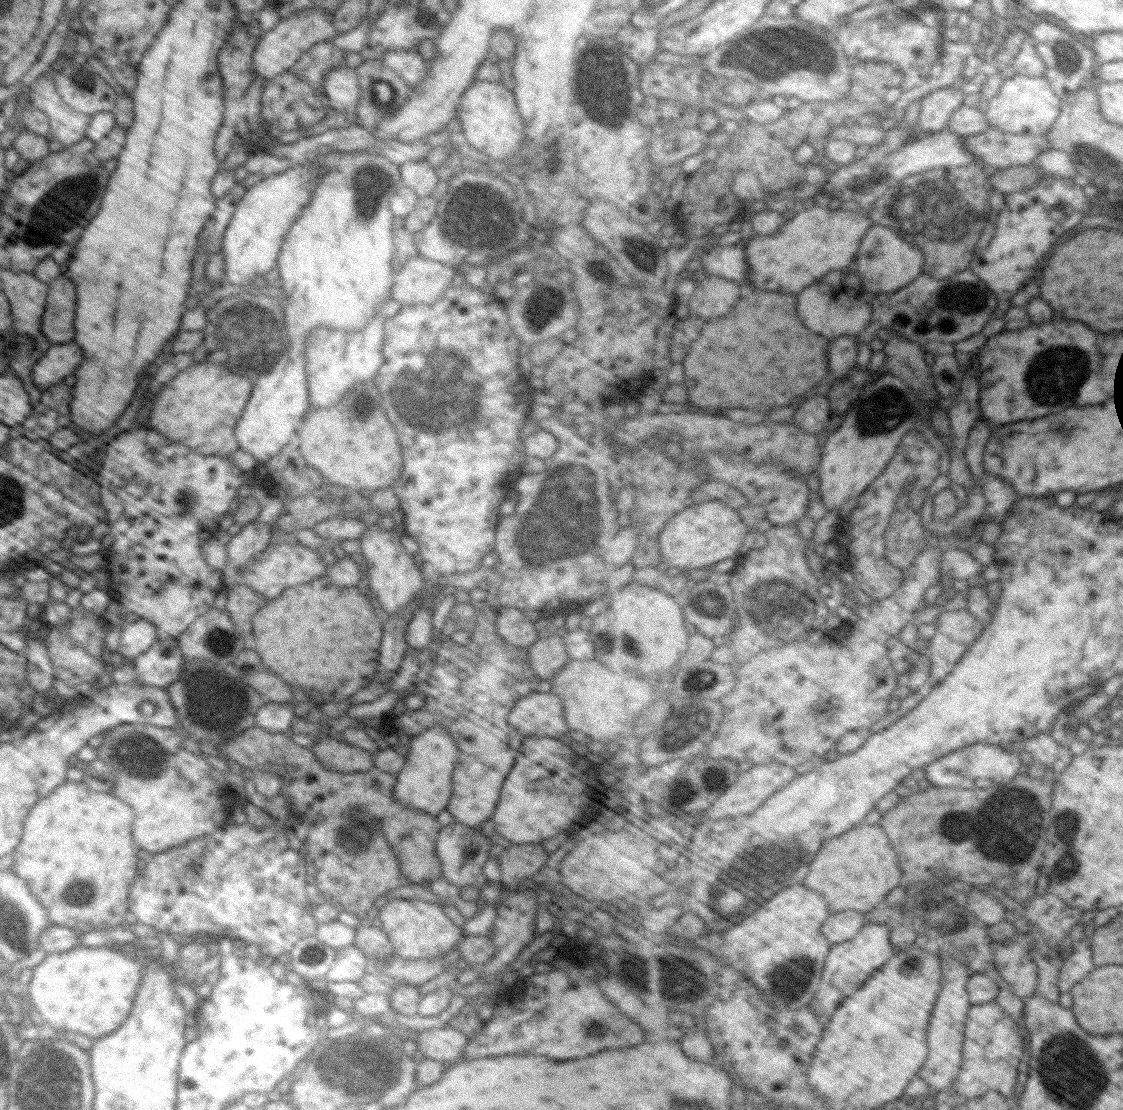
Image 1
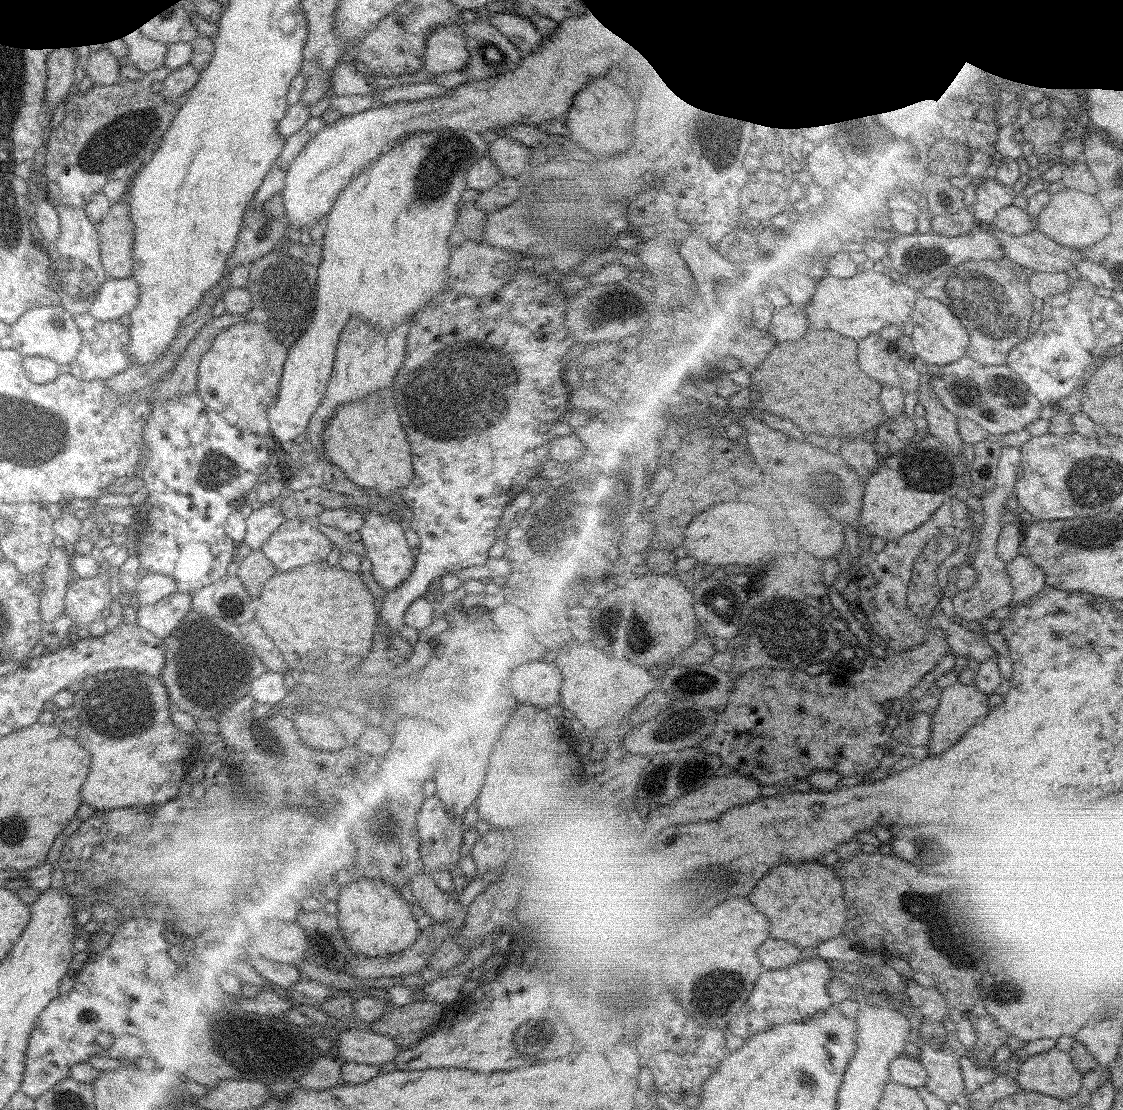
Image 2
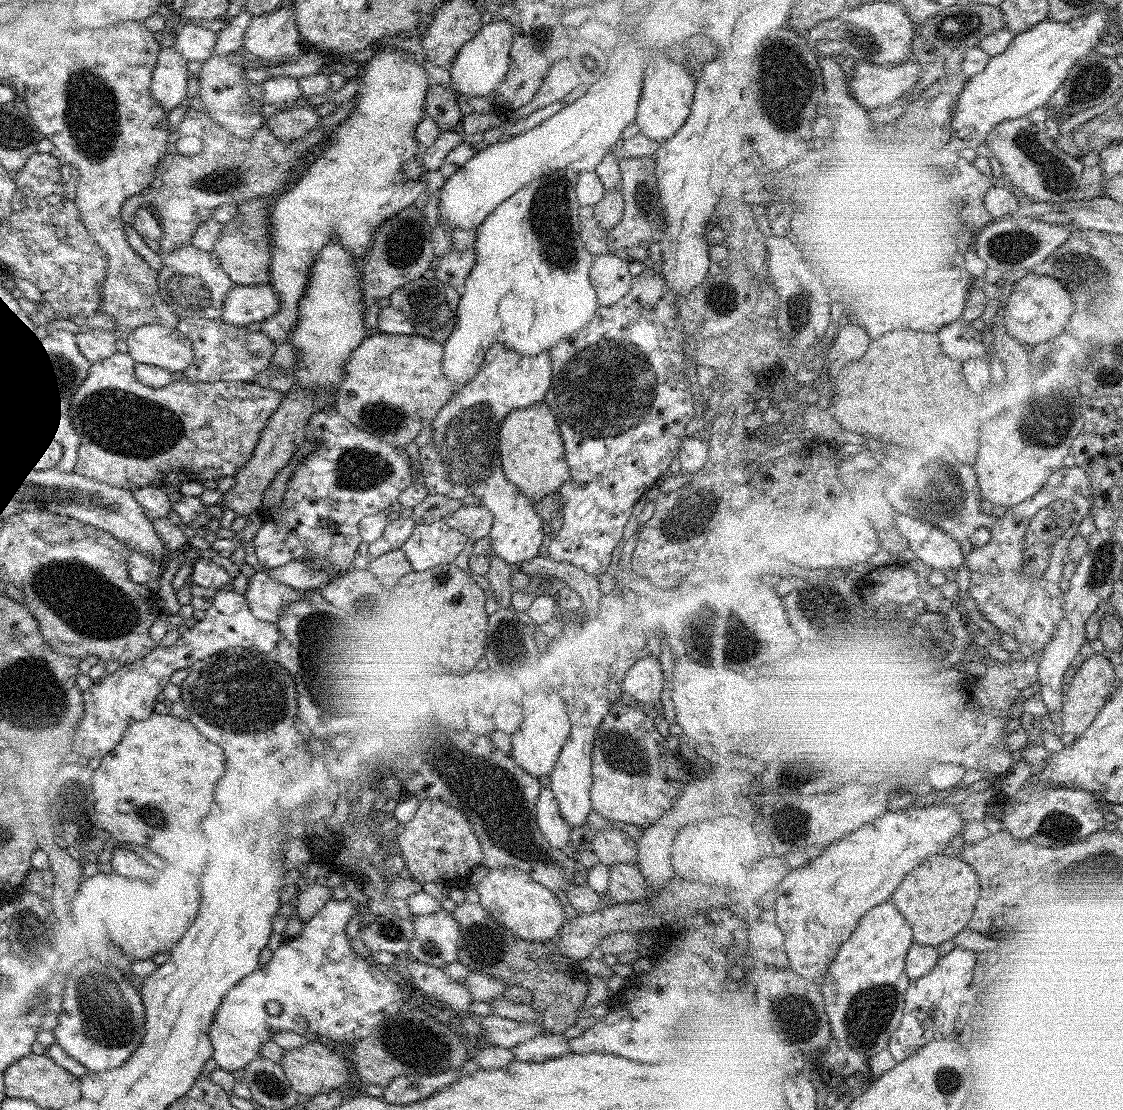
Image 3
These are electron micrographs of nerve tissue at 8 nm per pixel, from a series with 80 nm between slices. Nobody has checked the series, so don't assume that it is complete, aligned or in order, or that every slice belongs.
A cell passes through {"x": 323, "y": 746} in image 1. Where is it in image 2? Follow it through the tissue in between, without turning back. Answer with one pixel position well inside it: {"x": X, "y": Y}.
{"x": 316, "y": 730}

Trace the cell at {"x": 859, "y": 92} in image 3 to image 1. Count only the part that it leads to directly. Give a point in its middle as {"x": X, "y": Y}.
{"x": 732, "y": 15}

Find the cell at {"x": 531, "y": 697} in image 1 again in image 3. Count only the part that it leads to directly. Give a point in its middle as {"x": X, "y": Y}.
{"x": 645, "y": 680}

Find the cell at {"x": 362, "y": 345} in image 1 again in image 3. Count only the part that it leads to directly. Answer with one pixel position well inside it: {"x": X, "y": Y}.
{"x": 466, "y": 431}

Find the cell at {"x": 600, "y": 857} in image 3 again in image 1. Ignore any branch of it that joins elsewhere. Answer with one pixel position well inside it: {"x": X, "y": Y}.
{"x": 518, "y": 863}

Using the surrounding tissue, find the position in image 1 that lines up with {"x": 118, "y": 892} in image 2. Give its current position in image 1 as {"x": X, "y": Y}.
{"x": 209, "y": 931}

